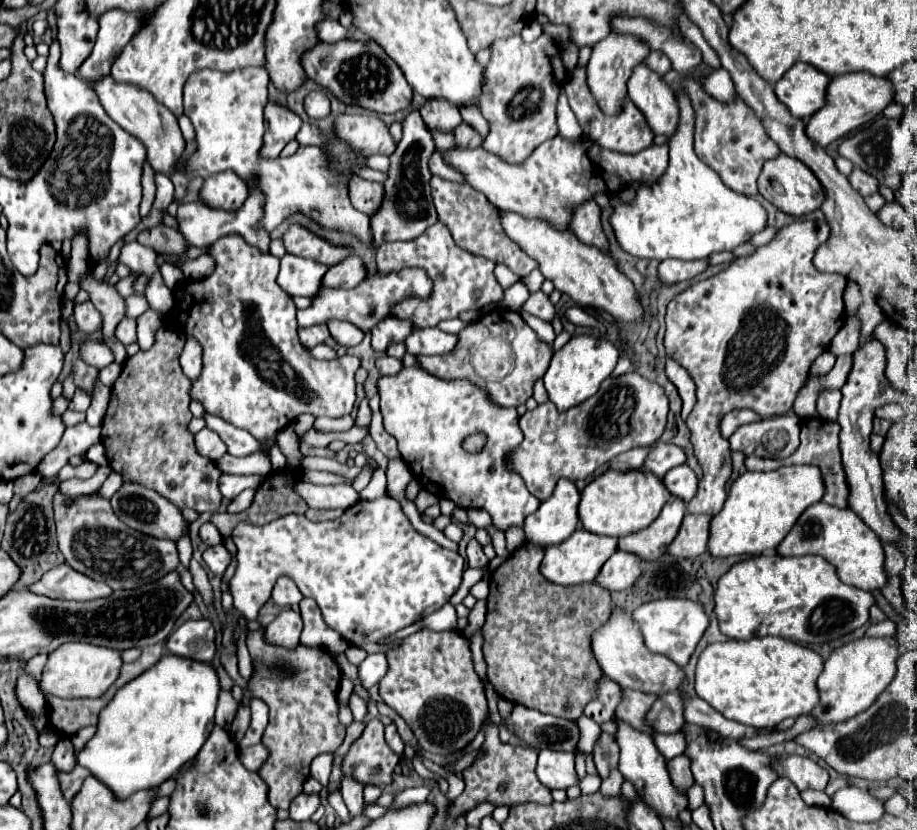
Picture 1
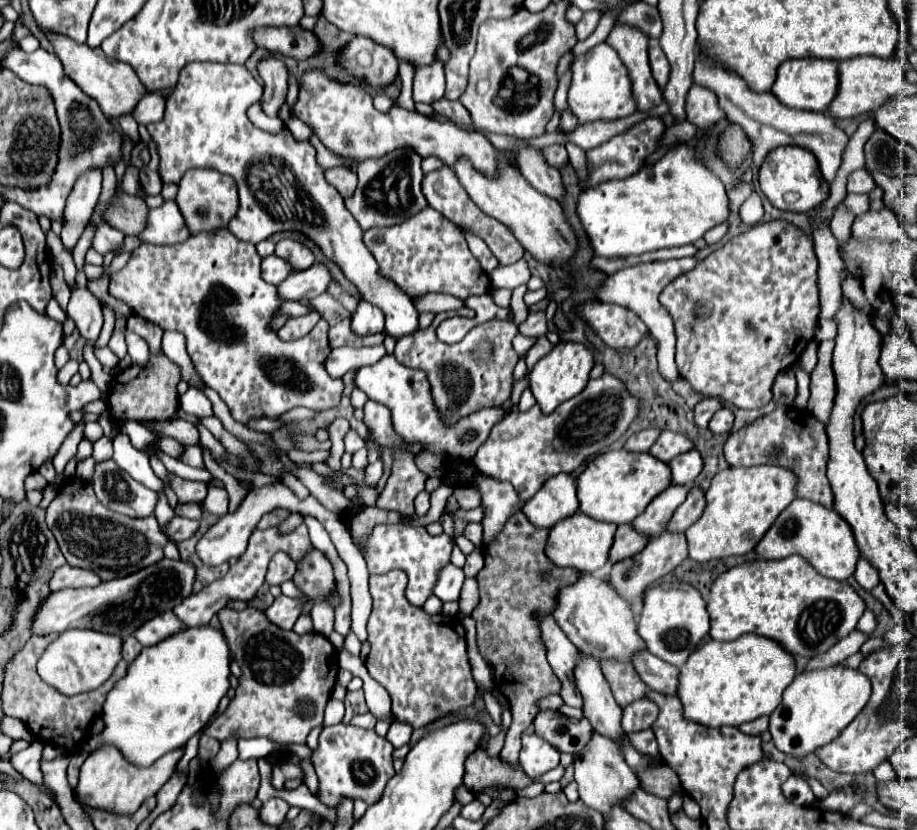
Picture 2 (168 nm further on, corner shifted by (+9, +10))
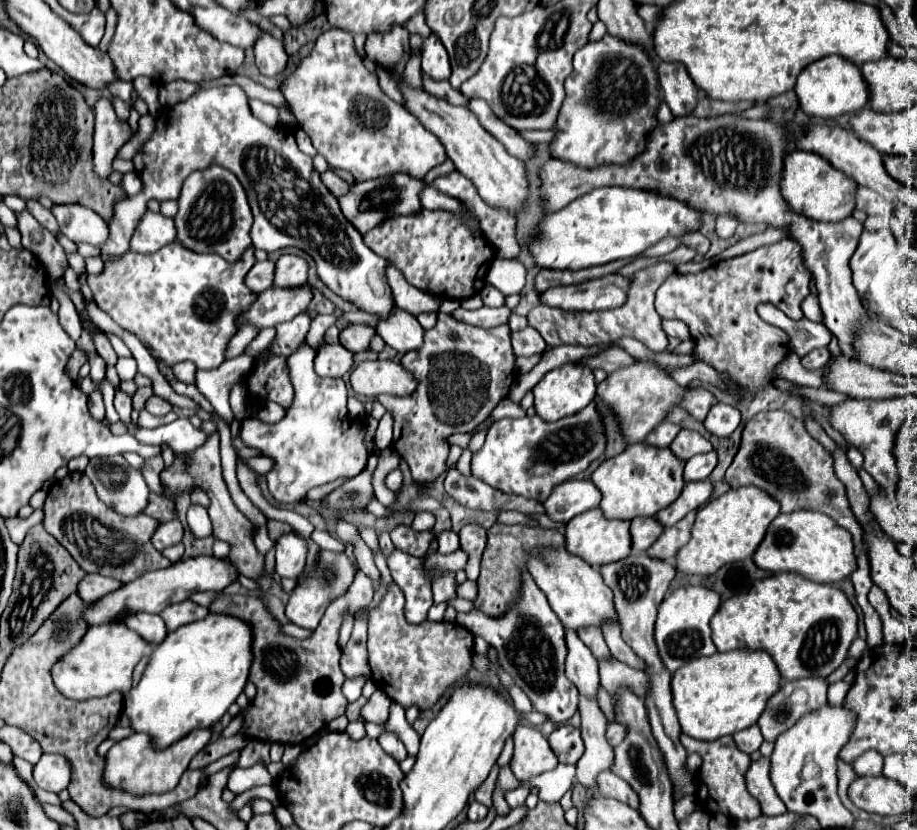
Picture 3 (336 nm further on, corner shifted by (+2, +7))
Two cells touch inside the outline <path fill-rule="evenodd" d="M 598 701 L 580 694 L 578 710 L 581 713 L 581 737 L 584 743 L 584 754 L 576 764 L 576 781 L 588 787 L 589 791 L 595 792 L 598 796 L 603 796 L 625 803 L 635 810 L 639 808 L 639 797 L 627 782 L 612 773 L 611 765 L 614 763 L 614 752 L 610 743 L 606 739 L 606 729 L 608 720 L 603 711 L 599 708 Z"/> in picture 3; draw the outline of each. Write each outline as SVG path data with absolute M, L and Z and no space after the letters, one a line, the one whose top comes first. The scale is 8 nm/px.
M580 694L578 710L581 713L584 754L576 764L576 781L588 787L591 792L597 789L596 778L599 774L610 770L614 763L614 747L606 739L608 720L599 707L598 701Z
M604 770L596 778L597 789L595 793L598 796L603 796L616 801L625 803L635 810L639 808L639 797L633 791L633 788L627 782L620 779L619 776L612 773L611 770Z

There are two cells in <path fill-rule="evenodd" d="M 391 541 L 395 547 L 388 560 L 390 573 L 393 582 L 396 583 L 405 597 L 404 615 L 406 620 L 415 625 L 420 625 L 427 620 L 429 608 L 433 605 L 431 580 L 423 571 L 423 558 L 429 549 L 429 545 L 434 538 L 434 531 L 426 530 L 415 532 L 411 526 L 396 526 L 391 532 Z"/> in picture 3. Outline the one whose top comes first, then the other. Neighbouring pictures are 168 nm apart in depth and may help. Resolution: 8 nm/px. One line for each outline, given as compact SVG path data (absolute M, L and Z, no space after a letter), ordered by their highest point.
M396 526L391 532L391 541L397 550L407 552L418 558L425 557L427 549L434 538L434 531L415 532L411 526Z
M395 548L386 562L393 582L405 597L406 620L420 625L427 620L429 608L433 605L432 583L423 571L423 558L408 555L407 552Z

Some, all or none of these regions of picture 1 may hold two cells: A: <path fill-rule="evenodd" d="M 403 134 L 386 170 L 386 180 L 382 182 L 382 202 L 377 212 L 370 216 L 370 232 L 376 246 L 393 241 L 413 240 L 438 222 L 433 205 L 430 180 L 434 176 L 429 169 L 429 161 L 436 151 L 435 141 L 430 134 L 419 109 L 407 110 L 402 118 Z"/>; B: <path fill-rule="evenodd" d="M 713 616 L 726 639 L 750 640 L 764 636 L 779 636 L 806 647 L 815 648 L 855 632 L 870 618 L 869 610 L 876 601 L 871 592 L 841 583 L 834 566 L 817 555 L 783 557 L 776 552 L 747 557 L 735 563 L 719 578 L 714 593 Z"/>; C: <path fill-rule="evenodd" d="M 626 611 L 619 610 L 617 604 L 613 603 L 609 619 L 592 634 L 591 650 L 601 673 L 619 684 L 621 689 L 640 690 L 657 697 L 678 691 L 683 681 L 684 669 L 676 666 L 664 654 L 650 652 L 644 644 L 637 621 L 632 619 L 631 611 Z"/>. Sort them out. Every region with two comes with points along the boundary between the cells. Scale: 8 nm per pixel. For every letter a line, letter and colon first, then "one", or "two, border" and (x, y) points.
A: one
B: one
C: one

